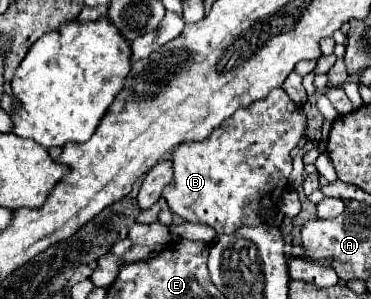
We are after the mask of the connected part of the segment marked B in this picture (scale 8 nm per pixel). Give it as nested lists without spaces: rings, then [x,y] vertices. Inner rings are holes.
[[[274,88],[270,96],[256,100],[250,108],[238,108],[238,112],[234,112],[234,116],[226,120],[226,124],[220,124],[210,134],[210,138],[202,142],[182,142],[172,152],[170,160],[174,178],[162,190],[162,198],[166,200],[168,208],[182,220],[212,226],[218,234],[232,234],[240,226],[258,226],[264,222],[258,212],[262,208],[276,208],[286,190],[288,176],[292,172],[290,150],[296,148],[302,140],[306,126],[304,108],[300,104],[294,104],[282,88]]]

